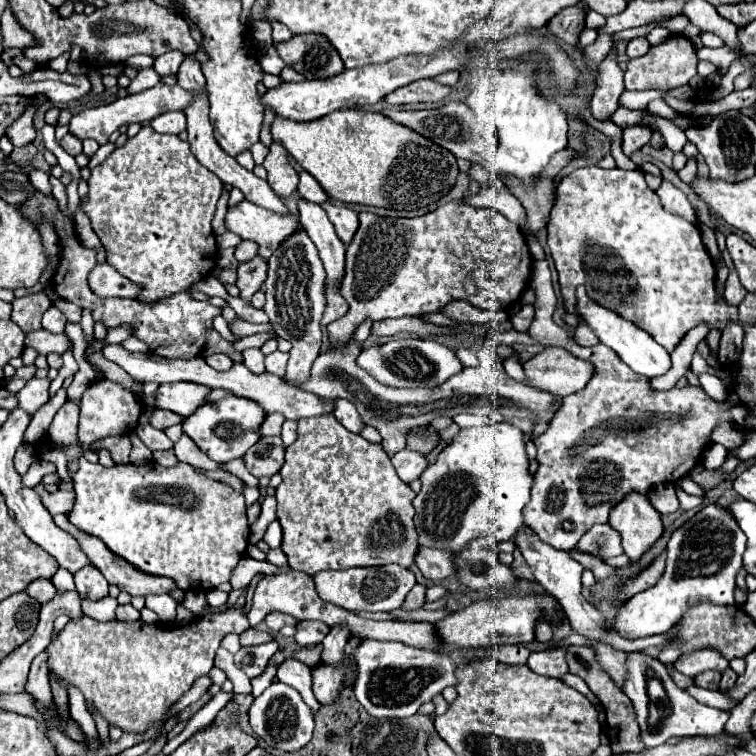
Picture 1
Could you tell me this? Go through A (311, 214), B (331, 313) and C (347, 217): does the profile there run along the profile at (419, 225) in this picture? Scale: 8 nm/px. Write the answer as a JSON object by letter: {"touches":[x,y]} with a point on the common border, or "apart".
{"A":{"touches":[344,263]},"B":{"touches":[344,300]},"C":{"touches":[356,229]}}

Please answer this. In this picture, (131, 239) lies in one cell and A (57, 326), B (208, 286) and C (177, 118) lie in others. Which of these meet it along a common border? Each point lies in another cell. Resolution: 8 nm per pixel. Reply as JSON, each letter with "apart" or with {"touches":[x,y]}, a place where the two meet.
{"A":"apart","B":{"touches":[197,282]},"C":{"touches":[161,132]}}

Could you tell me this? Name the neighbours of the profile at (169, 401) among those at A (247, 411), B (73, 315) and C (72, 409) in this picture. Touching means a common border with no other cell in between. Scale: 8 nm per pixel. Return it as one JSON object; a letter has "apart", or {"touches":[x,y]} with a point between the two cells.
{"A":{"touches":[193,412]},"B":"apart","C":"apart"}

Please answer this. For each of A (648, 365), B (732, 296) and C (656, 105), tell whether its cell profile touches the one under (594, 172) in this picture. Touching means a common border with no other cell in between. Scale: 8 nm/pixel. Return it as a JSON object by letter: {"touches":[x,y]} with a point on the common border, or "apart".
{"A":{"touches":[618,316]},"B":{"touches":[727,302]},"C":"apart"}

